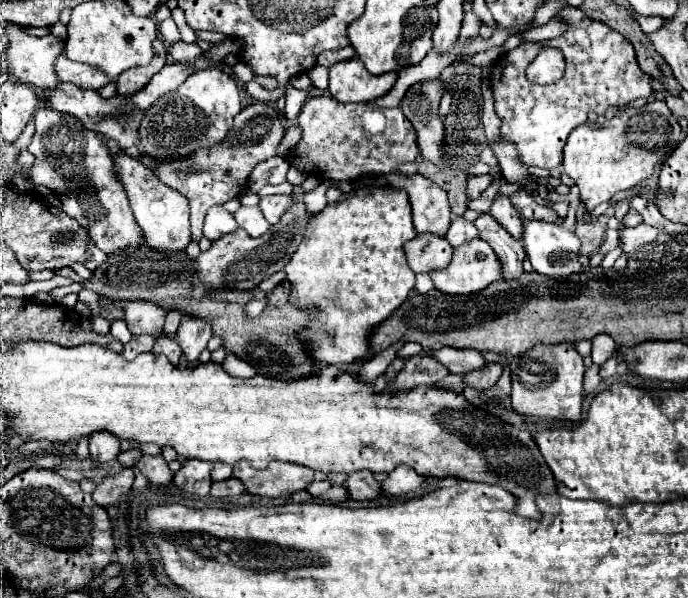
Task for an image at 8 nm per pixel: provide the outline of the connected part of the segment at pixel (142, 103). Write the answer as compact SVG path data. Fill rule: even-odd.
M179 62L167 64L161 72L157 72L151 82L137 94L133 94L133 102L137 108L145 110L151 108L151 104L155 104L159 98L163 98L167 92L173 92L181 82L187 80L187 76L191 76L195 72L193 66L185 66Z

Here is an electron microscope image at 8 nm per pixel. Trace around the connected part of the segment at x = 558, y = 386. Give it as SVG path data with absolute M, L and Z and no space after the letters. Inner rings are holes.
M537 344L531 352L511 360L511 380L513 394L511 406L517 414L545 418L545 420L581 420L583 404L583 358L577 354L573 344L555 344L543 346Z

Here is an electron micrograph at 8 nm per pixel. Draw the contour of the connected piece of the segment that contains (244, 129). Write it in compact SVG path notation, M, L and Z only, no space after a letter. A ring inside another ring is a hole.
M255 102L245 106L239 116L233 120L233 128L227 134L223 144L215 148L199 148L193 156L185 156L183 160L173 160L167 164L155 164L147 152L141 152L141 162L149 166L155 176L169 188L179 190L191 206L191 240L199 242L203 236L203 218L211 206L225 204L231 198L247 192L247 176L251 170L277 154L277 146L285 134L285 116L277 108L277 104Z

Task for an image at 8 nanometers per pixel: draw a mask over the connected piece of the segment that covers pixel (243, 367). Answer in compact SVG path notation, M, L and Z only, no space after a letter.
M227 354L227 358L221 362L221 366L225 366L225 372L229 372L231 376L235 376L235 378L251 378L253 374L255 374L255 368L249 364L249 362L245 362L245 360L241 360L239 356L235 356L235 354Z

